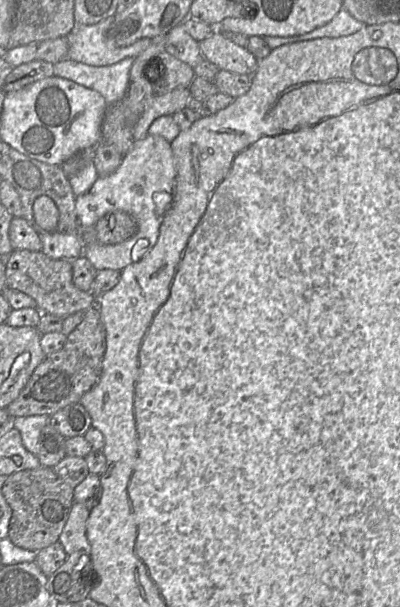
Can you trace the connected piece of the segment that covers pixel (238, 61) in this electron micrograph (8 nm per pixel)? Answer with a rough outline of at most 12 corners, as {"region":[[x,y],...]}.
{"region":[[220,30],[198,43],[219,70],[253,75],[259,61]]}

